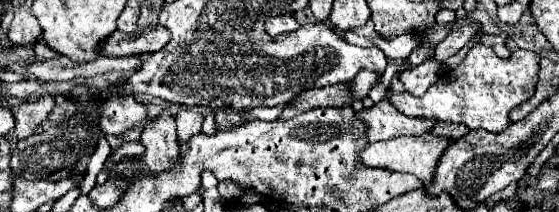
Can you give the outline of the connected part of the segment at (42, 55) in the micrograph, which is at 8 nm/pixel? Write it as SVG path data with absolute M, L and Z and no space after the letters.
M39 39L39 41L35 43L35 57L37 57L37 61L49 61L49 59L57 59L59 55L57 55L55 51L51 51L51 49L45 45L43 39Z

